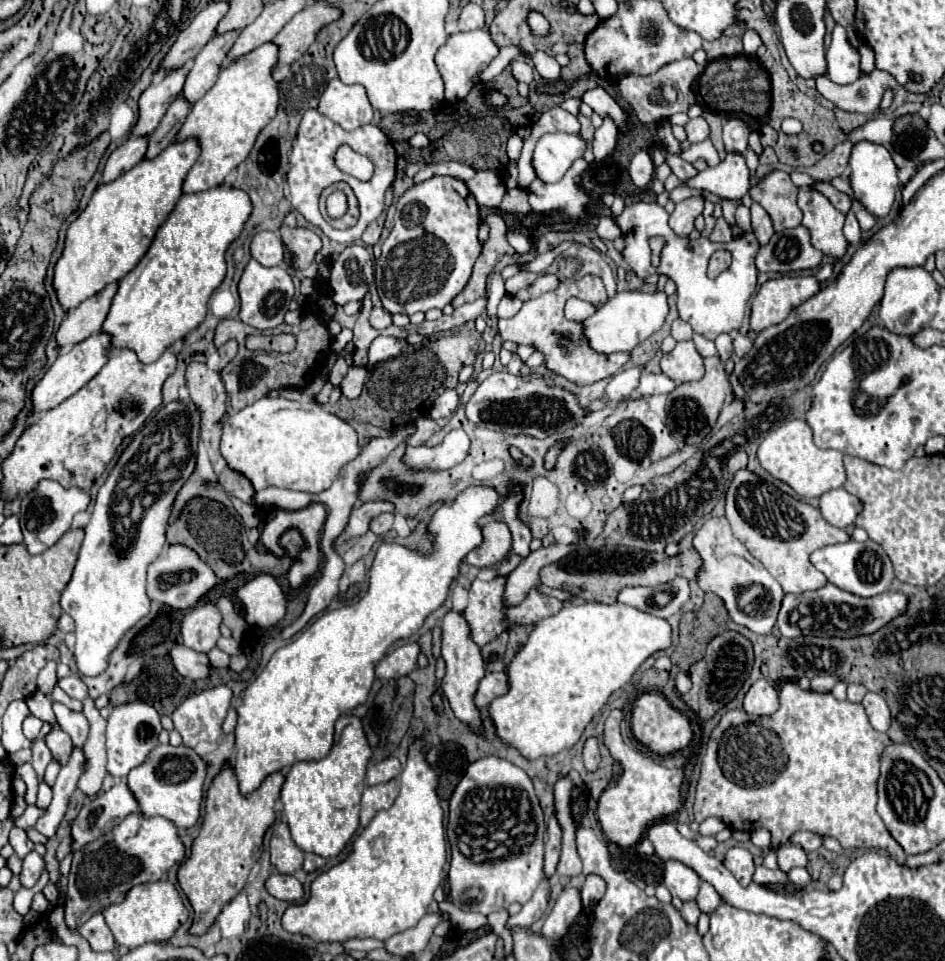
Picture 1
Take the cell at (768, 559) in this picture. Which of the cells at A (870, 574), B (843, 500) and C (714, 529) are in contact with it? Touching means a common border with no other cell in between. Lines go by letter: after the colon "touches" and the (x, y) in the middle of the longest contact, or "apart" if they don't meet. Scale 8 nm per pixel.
A: touches (820, 548)
B: touches (827, 521)
C: touches (752, 554)

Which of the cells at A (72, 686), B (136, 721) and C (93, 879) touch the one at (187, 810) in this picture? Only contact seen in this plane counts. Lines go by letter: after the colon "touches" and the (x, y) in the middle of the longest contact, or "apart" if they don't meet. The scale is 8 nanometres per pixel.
A: apart
B: touches (143, 763)
C: touches (162, 816)

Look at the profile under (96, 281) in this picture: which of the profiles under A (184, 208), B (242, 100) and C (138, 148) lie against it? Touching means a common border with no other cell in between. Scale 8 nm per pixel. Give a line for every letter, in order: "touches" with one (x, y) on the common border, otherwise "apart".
A: touches (152, 240)
B: touches (197, 157)
C: touches (124, 172)

